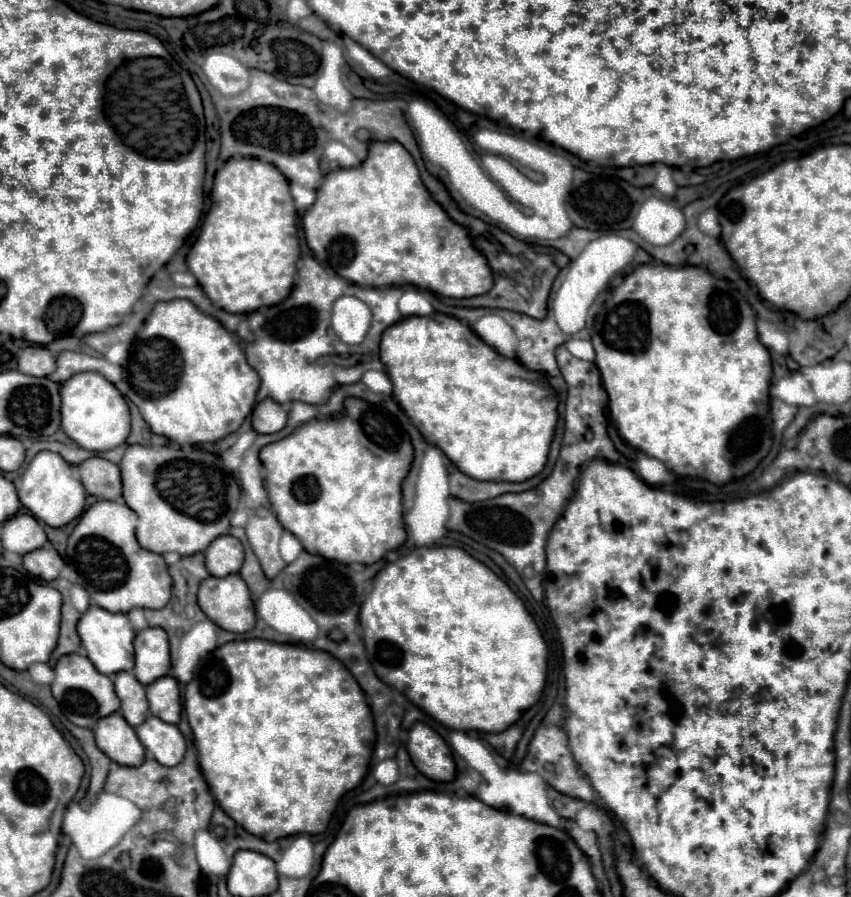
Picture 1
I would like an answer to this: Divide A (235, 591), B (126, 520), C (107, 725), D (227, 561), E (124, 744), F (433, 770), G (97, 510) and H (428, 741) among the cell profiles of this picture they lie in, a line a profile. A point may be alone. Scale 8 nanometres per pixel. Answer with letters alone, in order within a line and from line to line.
A
B G
C E
D
F H

